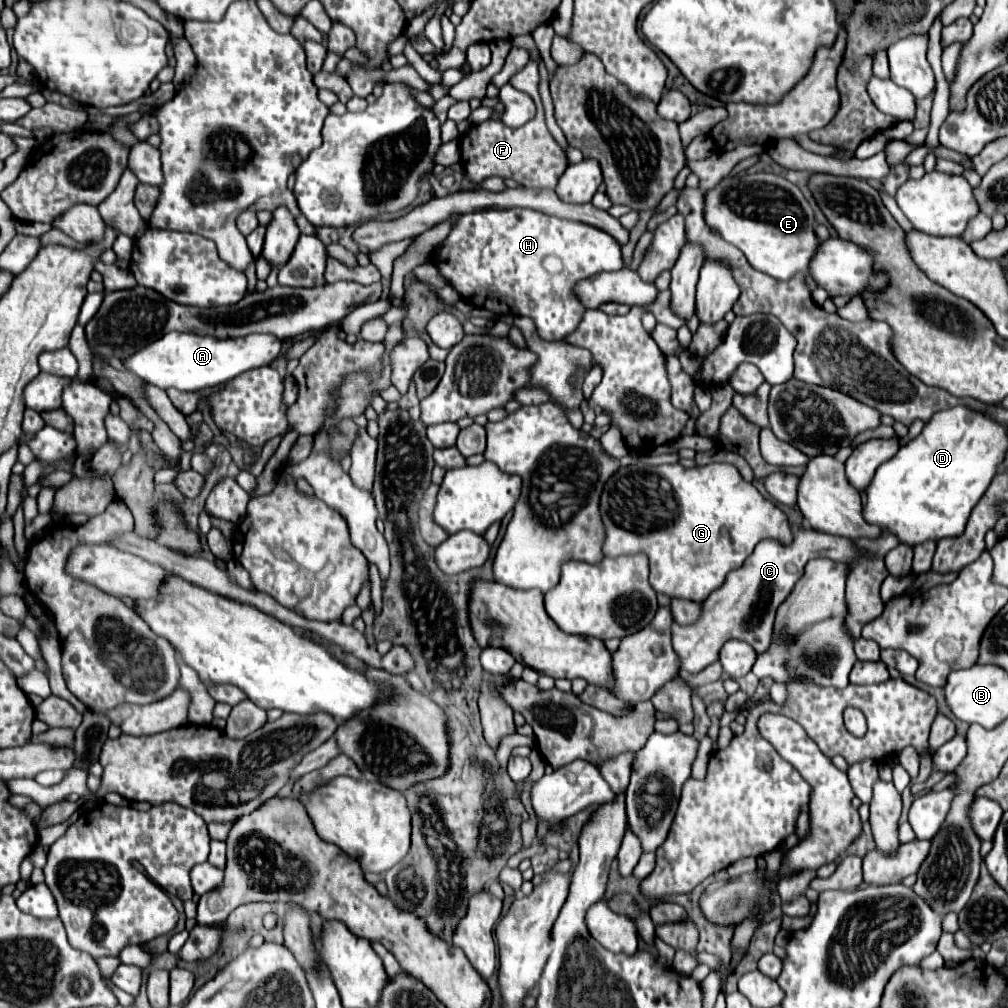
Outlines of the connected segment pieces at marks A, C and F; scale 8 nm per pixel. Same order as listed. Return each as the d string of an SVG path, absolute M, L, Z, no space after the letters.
M168 332L160 340L124 358L122 364L144 382L154 384L162 390L176 388L182 392L198 392L202 388L224 384L246 370L268 366L278 356L280 346L280 340L274 340L274 336L266 334L250 334L242 340L218 340L214 336Z
M796 528L794 540L782 544L778 540L762 540L746 564L726 576L722 588L714 590L702 606L702 620L690 628L674 624L674 650L682 656L682 670L700 672L708 664L718 660L722 644L730 638L748 642L757 654L768 650L774 634L774 618L780 604L788 598L794 584L802 578L804 566L812 558L828 558L834 562L850 562L854 558L854 542L836 538L814 528Z
M528 60L528 64L510 78L510 84L516 90L530 94L532 100L536 102L536 116L530 122L526 122L520 128L506 128L504 124L482 122L482 124L470 126L468 132L458 138L464 172L474 184L482 182L488 176L500 176L500 178L512 178L524 188L550 188L550 190L556 188L558 178L568 166L568 158L562 146L554 140L554 136L546 128L544 108L538 96L538 80L540 78L538 78L536 60Z

